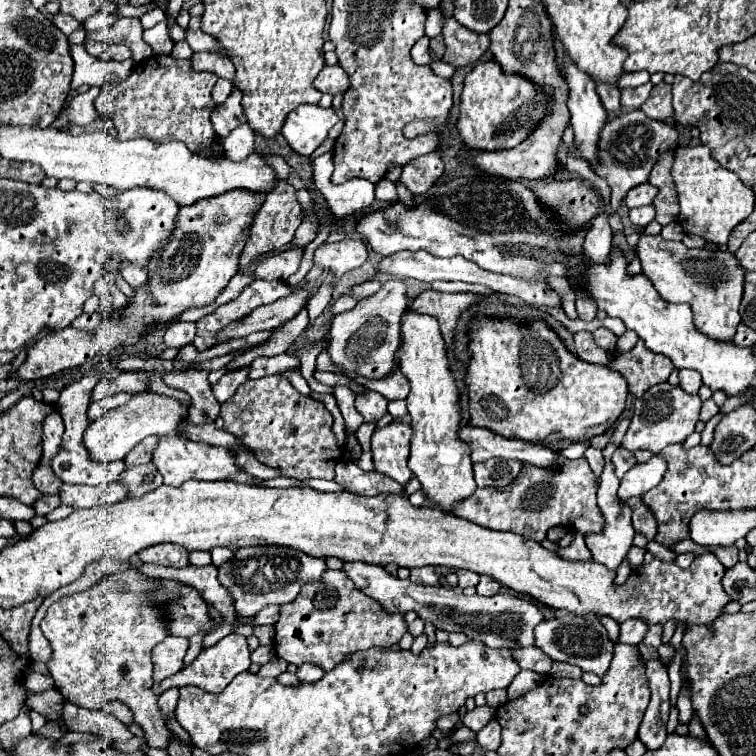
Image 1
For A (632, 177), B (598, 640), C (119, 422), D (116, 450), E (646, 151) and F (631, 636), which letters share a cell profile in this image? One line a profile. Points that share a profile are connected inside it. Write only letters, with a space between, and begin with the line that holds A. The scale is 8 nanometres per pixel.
A E
B
C D
F

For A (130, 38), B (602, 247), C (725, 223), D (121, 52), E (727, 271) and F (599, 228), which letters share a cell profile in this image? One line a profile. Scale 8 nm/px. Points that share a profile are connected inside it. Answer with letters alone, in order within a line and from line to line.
A
B F
C
D
E

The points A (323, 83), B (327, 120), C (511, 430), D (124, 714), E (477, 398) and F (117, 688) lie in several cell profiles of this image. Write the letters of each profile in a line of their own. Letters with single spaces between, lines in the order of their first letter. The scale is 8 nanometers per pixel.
A
B
C E
D
F

